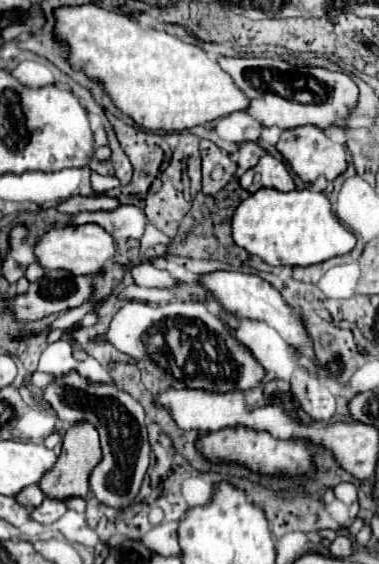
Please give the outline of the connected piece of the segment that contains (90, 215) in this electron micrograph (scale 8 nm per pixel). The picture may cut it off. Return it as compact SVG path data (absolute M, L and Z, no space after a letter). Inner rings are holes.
M117 206L115 210L99 210L99 212L79 212L73 218L73 224L97 224L105 232L109 232L115 240L141 238L147 216L137 206Z

